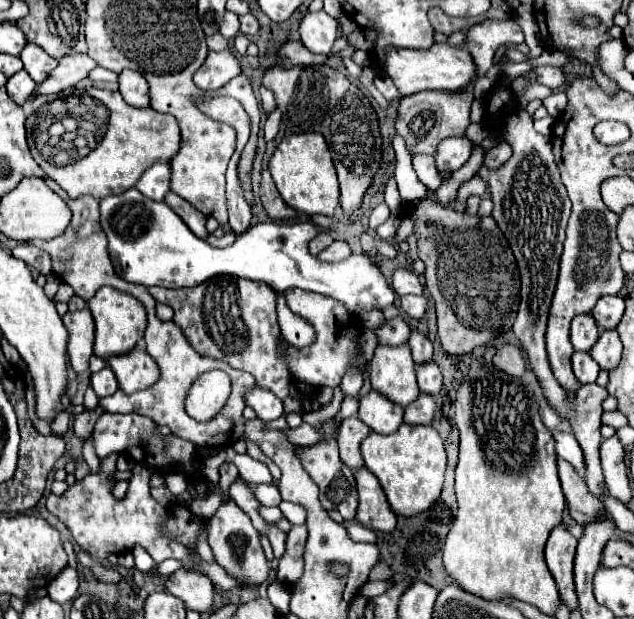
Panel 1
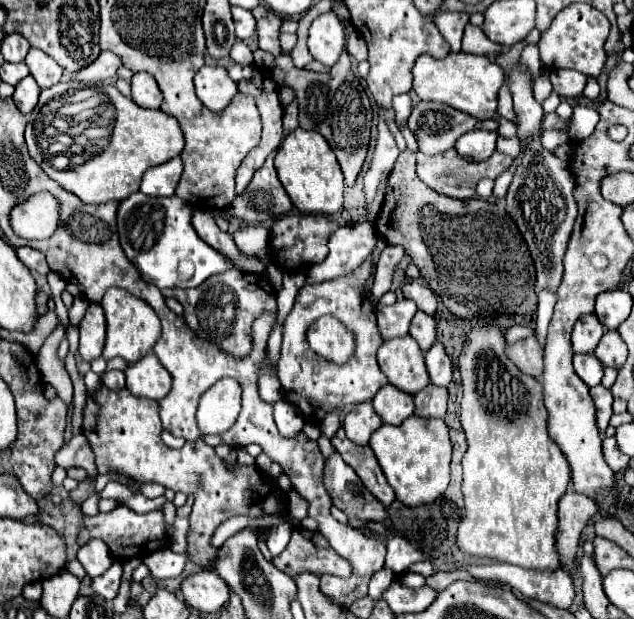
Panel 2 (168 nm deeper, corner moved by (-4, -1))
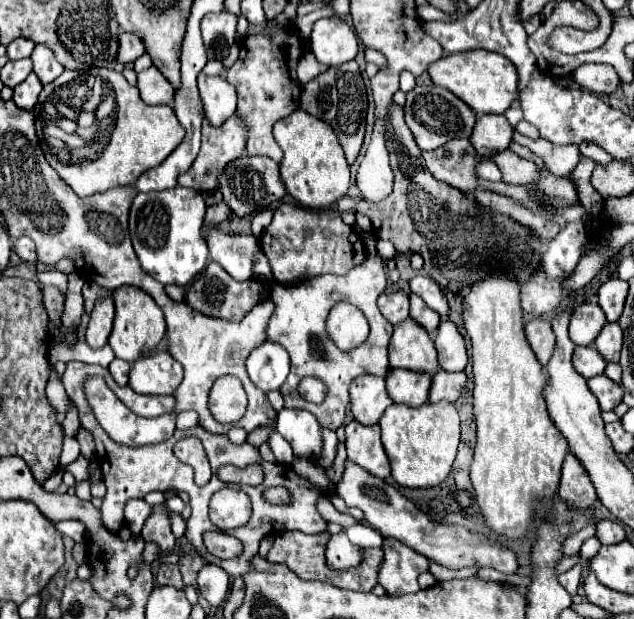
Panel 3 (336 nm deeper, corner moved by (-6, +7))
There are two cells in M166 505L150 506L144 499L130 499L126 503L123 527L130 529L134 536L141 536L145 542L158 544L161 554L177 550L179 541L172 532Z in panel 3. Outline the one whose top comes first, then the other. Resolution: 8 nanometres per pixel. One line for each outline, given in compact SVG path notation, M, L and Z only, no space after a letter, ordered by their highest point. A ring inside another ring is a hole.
M130 499L126 503L123 517L123 527L130 529L130 533L134 536L141 536L143 524L148 517L152 515L153 506L146 504L144 499Z
M166 505L153 507L152 515L148 517L141 530L141 537L145 542L158 544L161 554L172 553L177 550L179 541L172 532L170 520L165 511Z

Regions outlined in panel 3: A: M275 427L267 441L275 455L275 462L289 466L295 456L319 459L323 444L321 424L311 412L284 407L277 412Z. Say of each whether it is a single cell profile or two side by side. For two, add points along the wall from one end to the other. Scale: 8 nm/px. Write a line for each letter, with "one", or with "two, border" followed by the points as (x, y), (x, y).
A: two, border (276, 429), (289, 443), (295, 455)

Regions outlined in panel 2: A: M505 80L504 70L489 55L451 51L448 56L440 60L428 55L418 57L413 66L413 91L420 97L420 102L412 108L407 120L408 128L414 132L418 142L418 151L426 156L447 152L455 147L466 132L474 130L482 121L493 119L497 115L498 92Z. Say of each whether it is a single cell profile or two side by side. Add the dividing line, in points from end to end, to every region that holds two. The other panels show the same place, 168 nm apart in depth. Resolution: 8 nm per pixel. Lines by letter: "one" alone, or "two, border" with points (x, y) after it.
A: two, border (420, 101), (441, 101), (471, 115), (478, 123)

